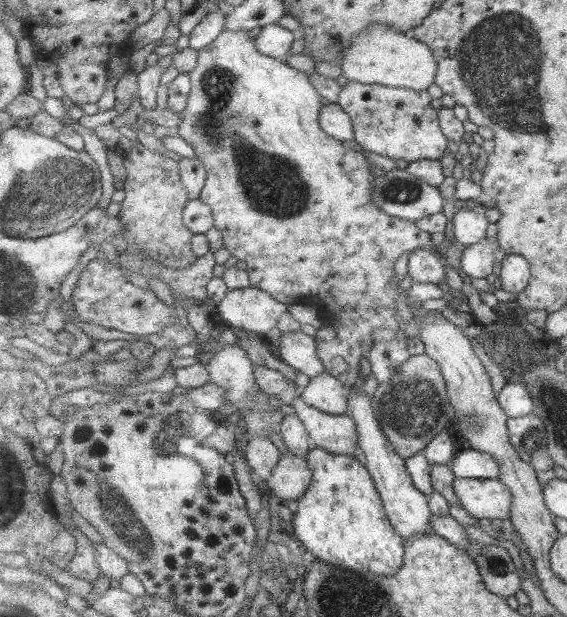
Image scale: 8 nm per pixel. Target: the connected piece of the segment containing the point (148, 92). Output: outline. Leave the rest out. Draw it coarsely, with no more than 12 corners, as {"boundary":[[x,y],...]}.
{"boundary":[[173,55],[161,57],[139,76],[142,107],[157,108],[163,72],[174,65]]}

